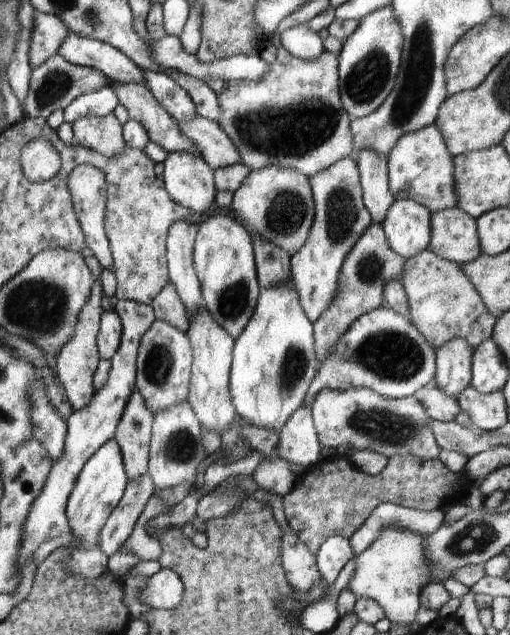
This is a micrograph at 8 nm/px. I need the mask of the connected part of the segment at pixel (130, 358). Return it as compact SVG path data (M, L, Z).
M120 299L114 301L114 311L121 318L122 337L120 345L116 346L116 354L109 362L111 364L108 381L102 389L96 391L90 405L86 405L81 411L73 411L67 420L66 443L62 449L62 457L56 459L50 469L50 475L46 479L46 485L42 493L36 497L34 505L30 507L30 513L22 527L22 541L18 549L18 568L26 563L39 565L59 548L67 548L72 543L68 519L65 515L68 499L74 490L80 471L84 465L98 452L104 443L115 438L116 429L122 419L122 411L128 403L128 397L135 388L137 373L137 354L142 335L150 329L156 321L156 316L151 305L144 305L133 300Z

